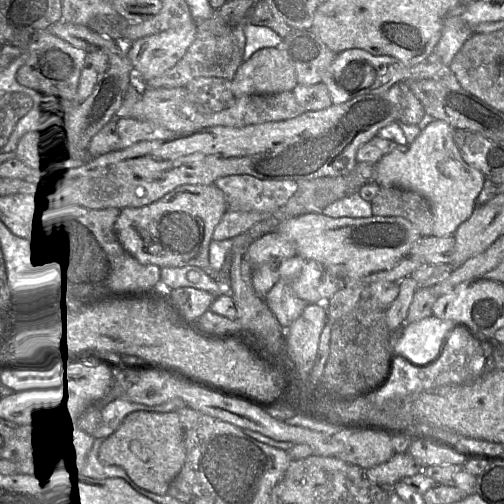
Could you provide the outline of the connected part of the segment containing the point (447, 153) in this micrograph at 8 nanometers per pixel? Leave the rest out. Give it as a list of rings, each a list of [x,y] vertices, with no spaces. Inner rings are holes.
[[[434,119],[420,130],[406,152],[395,150],[376,163],[374,182],[380,187],[398,187],[422,195],[430,204],[434,223],[433,235],[447,237],[472,215],[486,176],[462,158],[454,142],[455,128]]]

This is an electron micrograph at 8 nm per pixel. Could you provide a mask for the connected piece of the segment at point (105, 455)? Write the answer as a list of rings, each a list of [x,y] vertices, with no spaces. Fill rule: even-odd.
[[[136,412],[128,415],[118,429],[103,441],[98,457],[104,465],[123,468],[136,486],[154,494],[166,495],[186,460],[184,430],[178,413]]]

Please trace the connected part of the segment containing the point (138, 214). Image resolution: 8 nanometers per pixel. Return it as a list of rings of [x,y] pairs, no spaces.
[[[213,184],[182,186],[150,205],[122,209],[115,222],[115,233],[123,249],[142,264],[156,265],[160,269],[195,266],[211,276],[209,246],[215,227],[227,210],[224,193]]]

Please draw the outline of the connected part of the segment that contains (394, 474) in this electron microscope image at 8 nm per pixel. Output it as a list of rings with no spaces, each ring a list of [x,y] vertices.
[[[406,451],[395,453],[388,461],[364,470],[364,475],[372,483],[392,488],[396,482],[422,470],[423,468]]]

